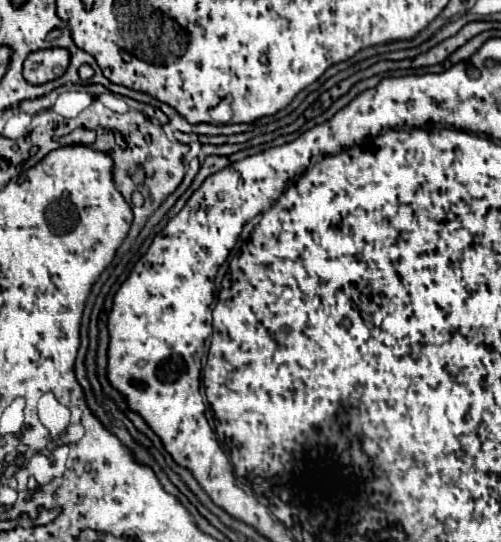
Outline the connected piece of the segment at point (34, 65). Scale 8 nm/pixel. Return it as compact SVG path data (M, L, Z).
M64 48L38 50L24 60L22 74L28 84L38 86L62 76L62 72L66 72L68 62L70 62L70 54Z

